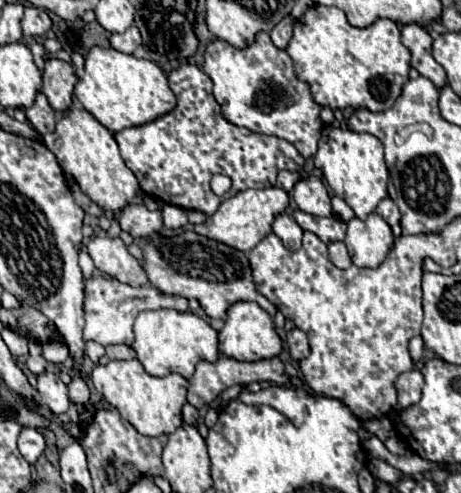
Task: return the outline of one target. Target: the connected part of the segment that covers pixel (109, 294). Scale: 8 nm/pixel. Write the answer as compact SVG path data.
M93 275L91 279L85 281L85 329L83 329L83 341L95 341L103 347L107 345L133 345L133 323L139 313L143 311L155 311L155 309L177 309L177 311L187 311L187 299L179 295L165 295L153 285L145 287L131 287L125 285L117 279L103 277L103 275Z

